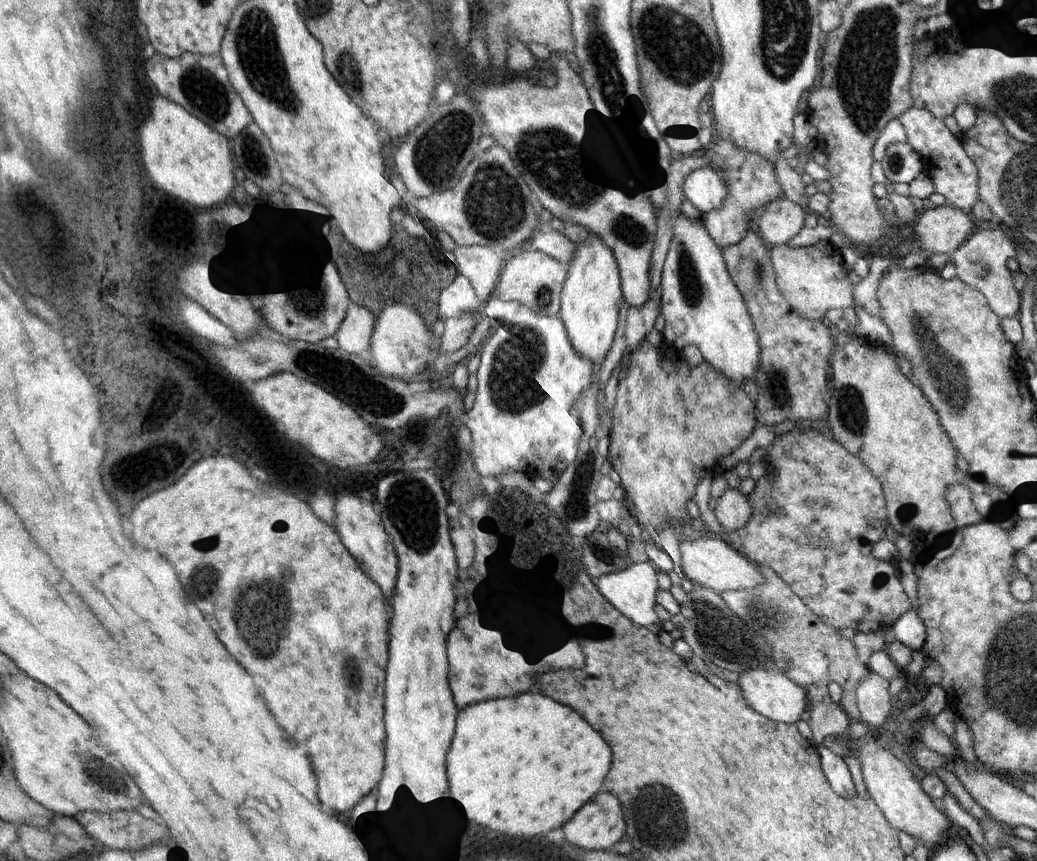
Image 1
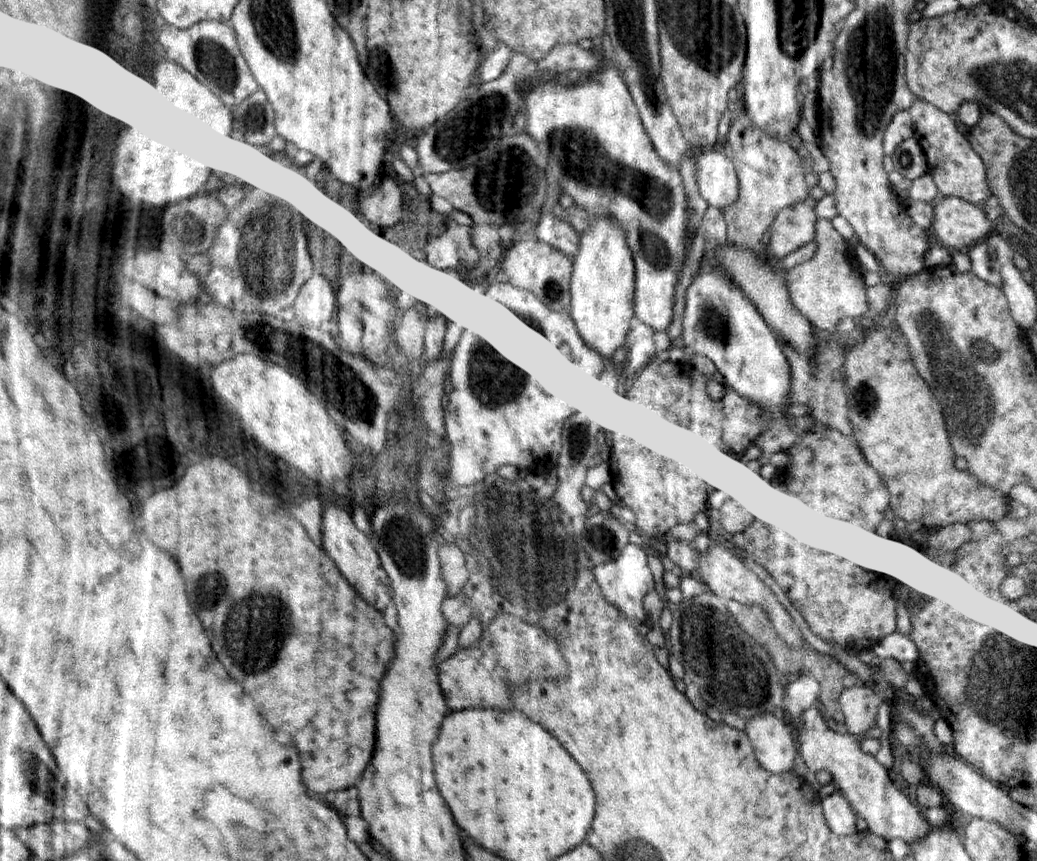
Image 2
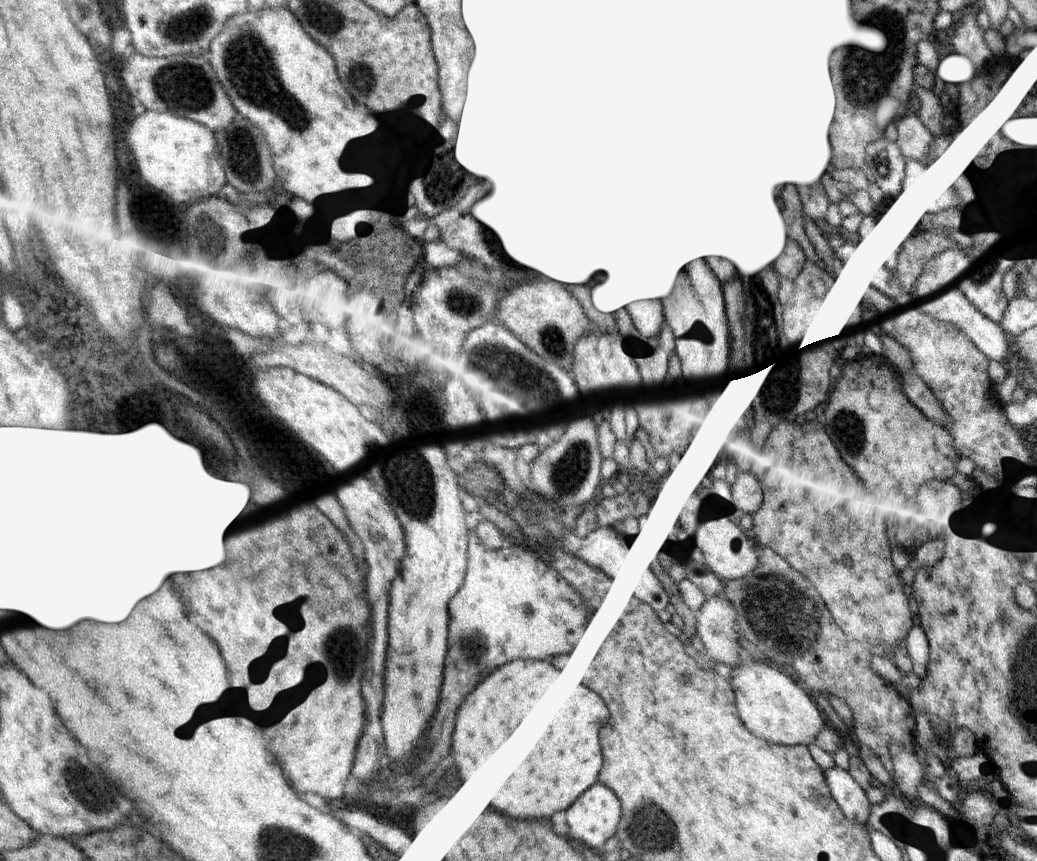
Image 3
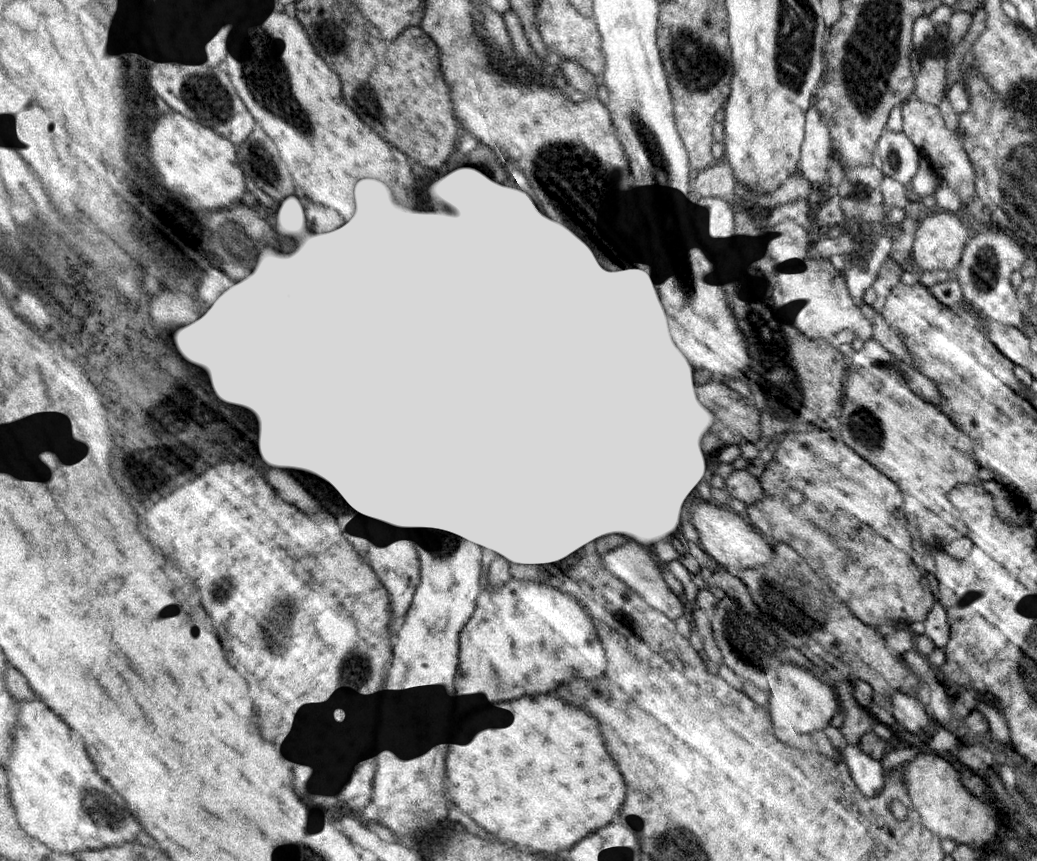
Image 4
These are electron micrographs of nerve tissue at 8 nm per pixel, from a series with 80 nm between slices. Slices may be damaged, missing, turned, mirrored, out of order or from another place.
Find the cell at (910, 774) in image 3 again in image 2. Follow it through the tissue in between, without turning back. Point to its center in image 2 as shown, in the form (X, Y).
(860, 706)

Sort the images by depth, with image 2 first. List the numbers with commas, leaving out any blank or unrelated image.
2, 1, 4, 3

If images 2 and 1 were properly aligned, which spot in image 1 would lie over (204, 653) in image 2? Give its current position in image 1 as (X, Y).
(212, 640)

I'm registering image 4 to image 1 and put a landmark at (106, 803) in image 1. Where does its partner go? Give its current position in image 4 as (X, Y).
(90, 831)

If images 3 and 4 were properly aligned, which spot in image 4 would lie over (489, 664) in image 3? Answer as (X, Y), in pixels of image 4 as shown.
(502, 692)

